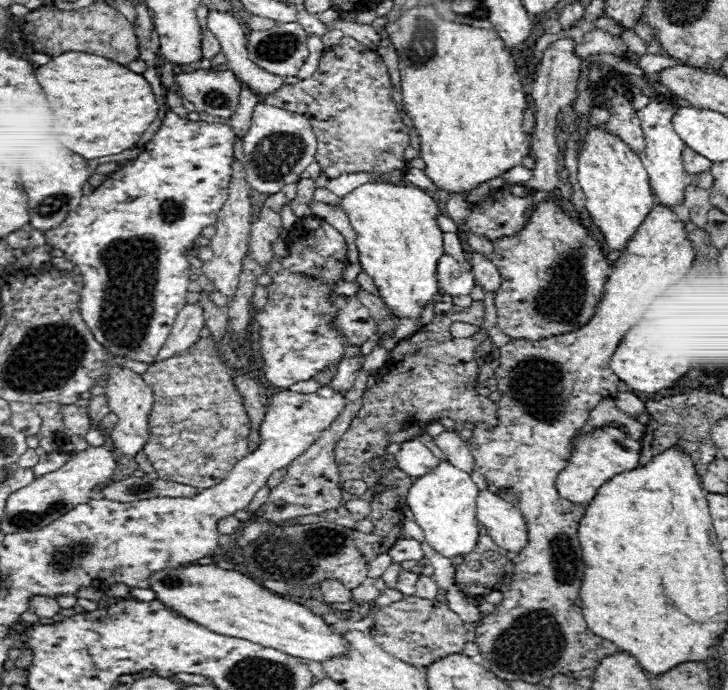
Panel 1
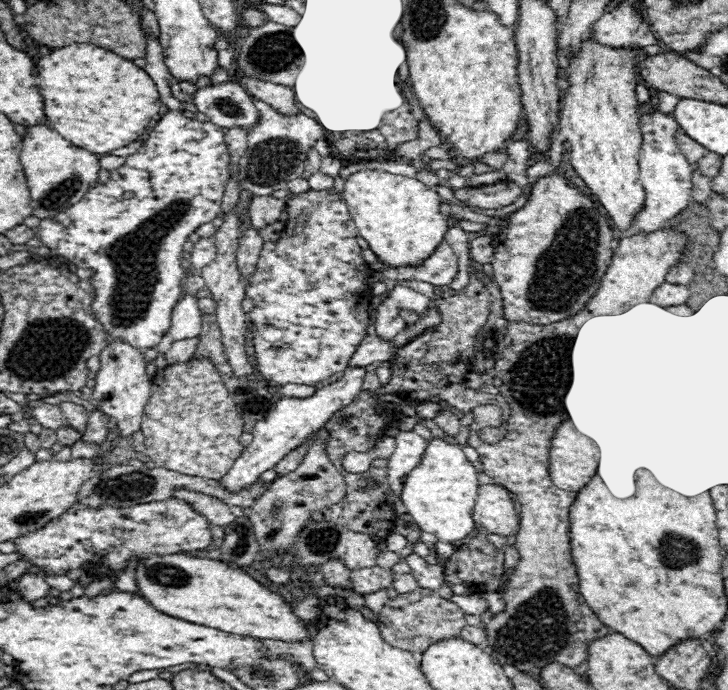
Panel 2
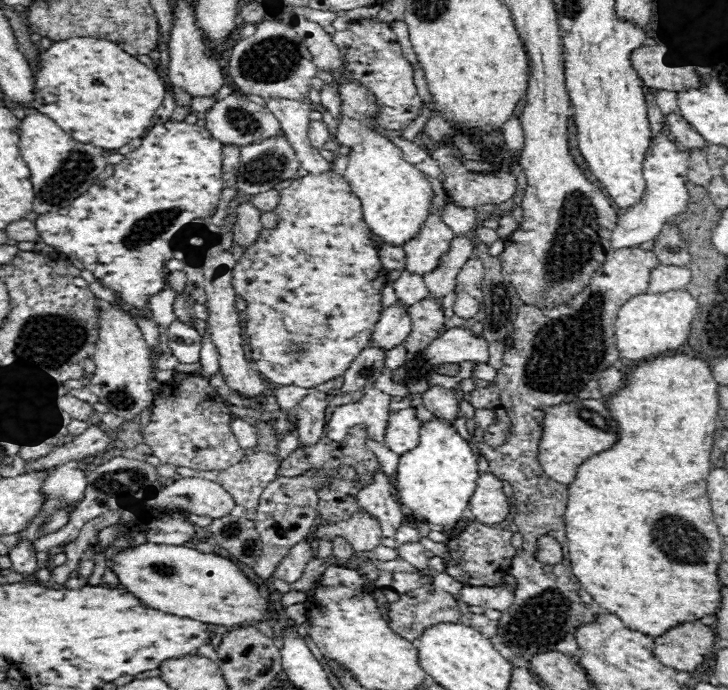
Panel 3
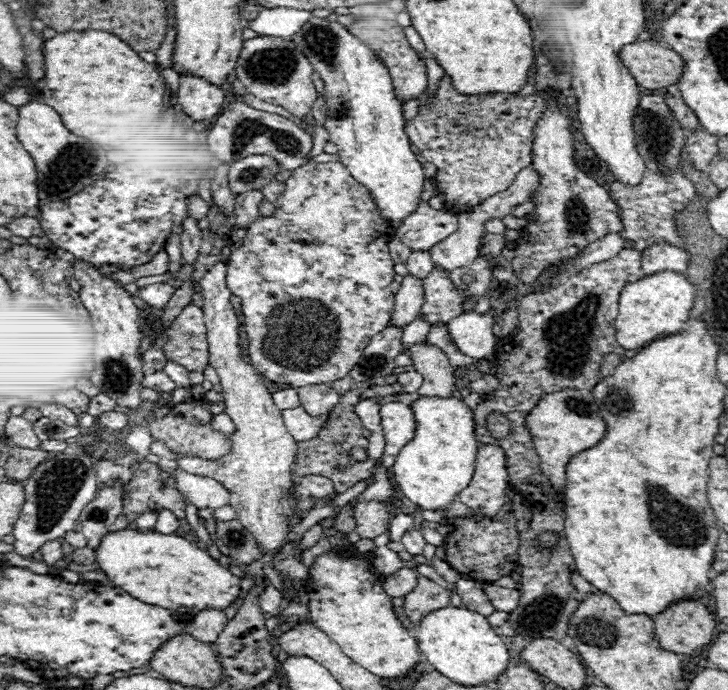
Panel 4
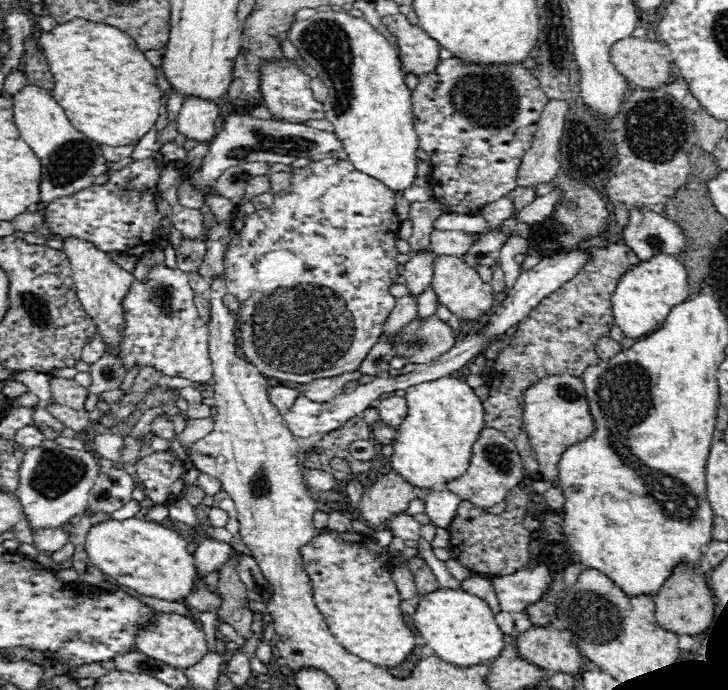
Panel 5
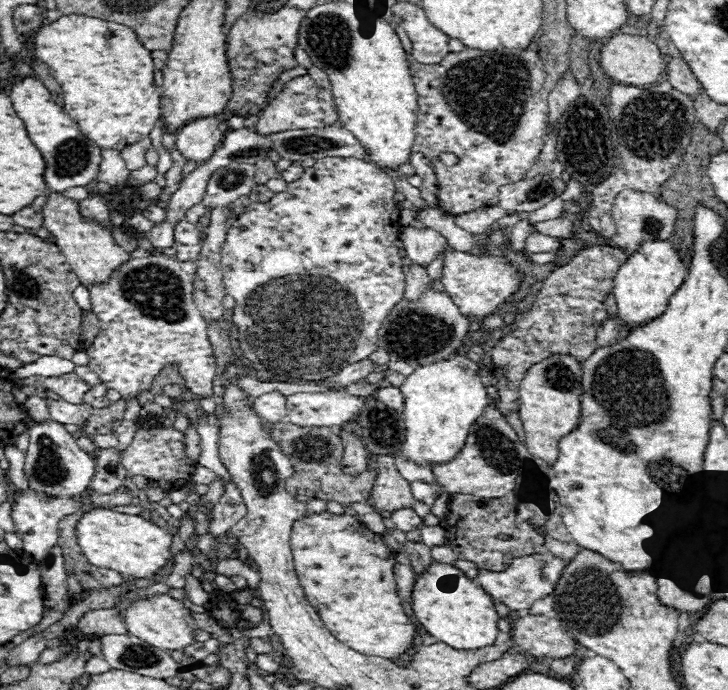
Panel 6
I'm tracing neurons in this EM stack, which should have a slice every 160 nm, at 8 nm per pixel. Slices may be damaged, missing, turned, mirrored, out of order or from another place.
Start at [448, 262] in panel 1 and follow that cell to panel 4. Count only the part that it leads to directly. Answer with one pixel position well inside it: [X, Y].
[421, 232]

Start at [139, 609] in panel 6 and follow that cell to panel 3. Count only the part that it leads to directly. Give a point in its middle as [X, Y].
[197, 678]

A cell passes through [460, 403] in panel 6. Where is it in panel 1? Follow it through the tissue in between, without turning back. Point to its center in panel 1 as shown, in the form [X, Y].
[445, 502]

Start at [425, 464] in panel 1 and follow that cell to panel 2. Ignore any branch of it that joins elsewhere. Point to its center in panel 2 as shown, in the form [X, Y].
[410, 447]

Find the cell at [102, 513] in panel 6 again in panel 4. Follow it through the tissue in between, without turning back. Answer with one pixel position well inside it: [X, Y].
[166, 571]

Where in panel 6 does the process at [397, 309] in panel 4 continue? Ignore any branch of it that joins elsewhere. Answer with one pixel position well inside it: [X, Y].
[422, 245]

